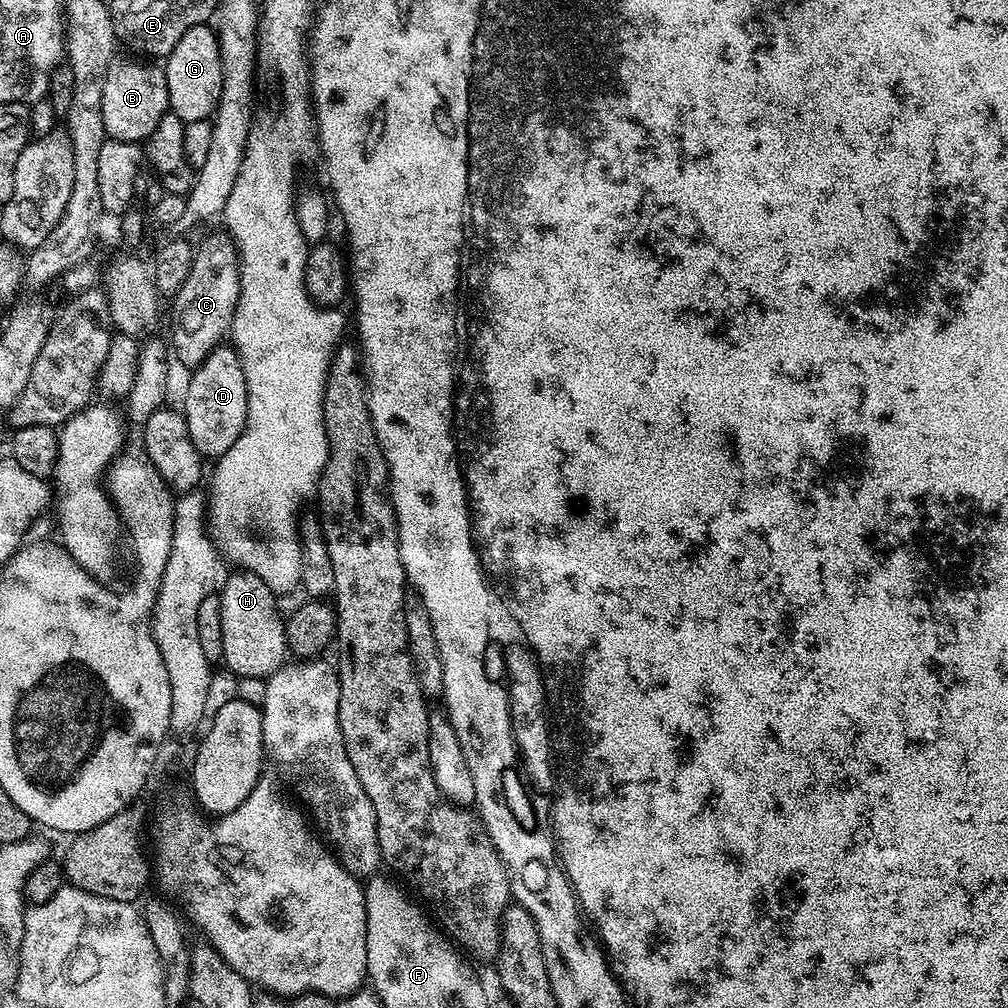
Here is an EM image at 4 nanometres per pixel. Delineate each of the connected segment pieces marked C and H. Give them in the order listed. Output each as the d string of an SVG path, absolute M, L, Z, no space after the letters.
M219 230L213 234L212 238L205 244L204 248L200 247L195 251L194 259L192 261L192 269L190 274L186 274L186 282L182 282L182 286L179 290L176 291L176 295L171 297L170 304L172 304L172 338L170 337L171 347L176 349L178 358L181 359L181 362L188 367L188 369L195 370L203 364L204 360L207 359L208 355L213 352L218 347L221 347L222 341L220 340L229 335L232 319L236 313L236 303L240 297L240 266L238 263L238 257L236 255L236 245L233 244L231 237L228 235L227 231Z
M243 570L233 571L233 575L220 590L220 617L223 632L223 663L225 667L244 678L267 679L285 663L287 640L285 621L280 616L272 588L266 586L260 576Z

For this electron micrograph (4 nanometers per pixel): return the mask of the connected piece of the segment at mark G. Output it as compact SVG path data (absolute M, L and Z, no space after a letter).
M199 24L186 30L186 34L178 38L178 46L174 46L172 53L166 57L162 69L166 86L169 87L168 107L178 119L189 124L209 119L215 113L222 90L222 62L220 41L208 24Z

